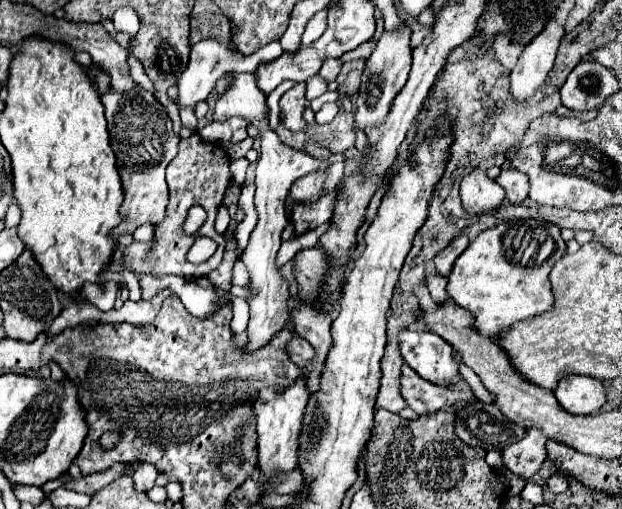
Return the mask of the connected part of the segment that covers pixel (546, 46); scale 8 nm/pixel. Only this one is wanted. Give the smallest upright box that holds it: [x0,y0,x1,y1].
[511,21,563,103]

